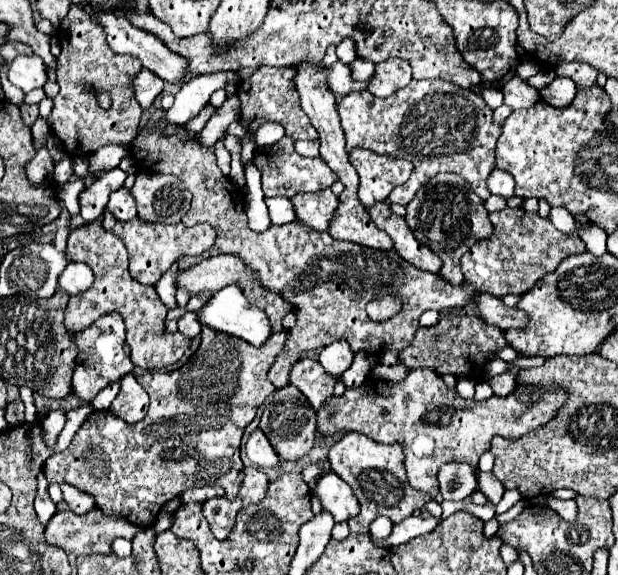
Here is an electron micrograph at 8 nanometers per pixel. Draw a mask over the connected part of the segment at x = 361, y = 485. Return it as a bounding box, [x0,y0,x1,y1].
[328,432,434,534]

